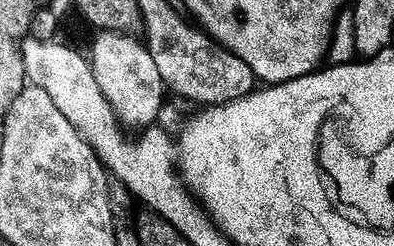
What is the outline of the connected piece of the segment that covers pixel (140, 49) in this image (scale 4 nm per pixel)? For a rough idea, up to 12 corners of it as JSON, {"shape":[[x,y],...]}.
{"shape":[[102,31],[88,60],[123,126],[153,126],[164,86],[137,36]]}

